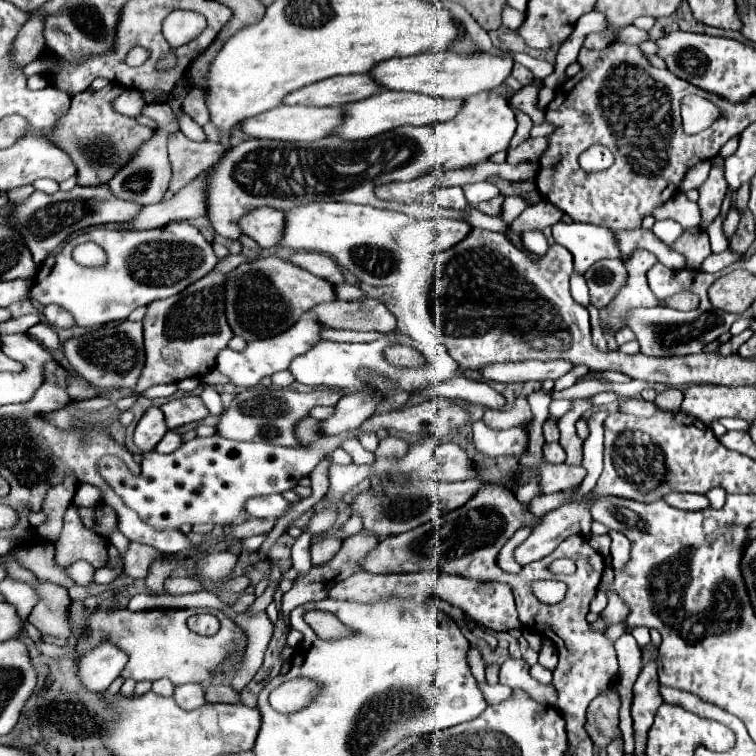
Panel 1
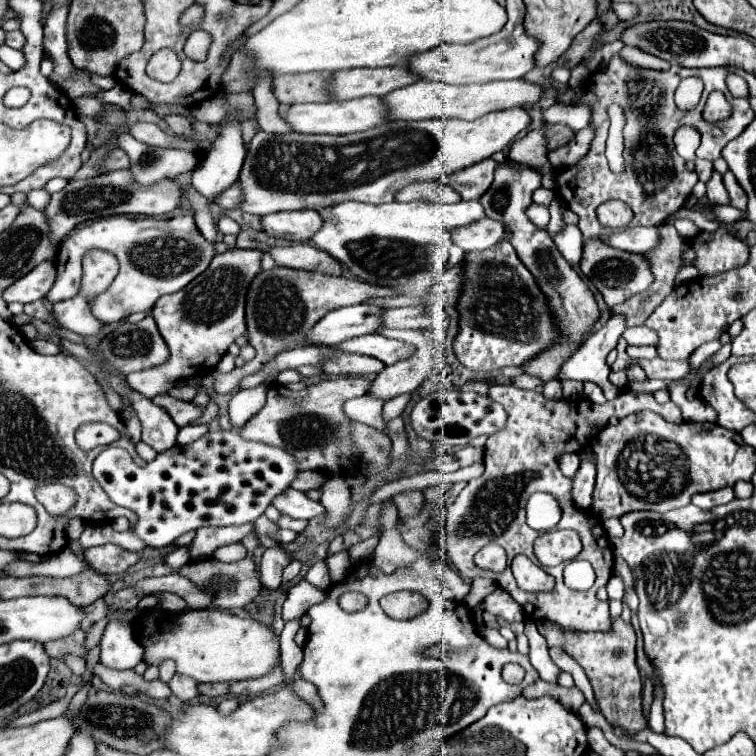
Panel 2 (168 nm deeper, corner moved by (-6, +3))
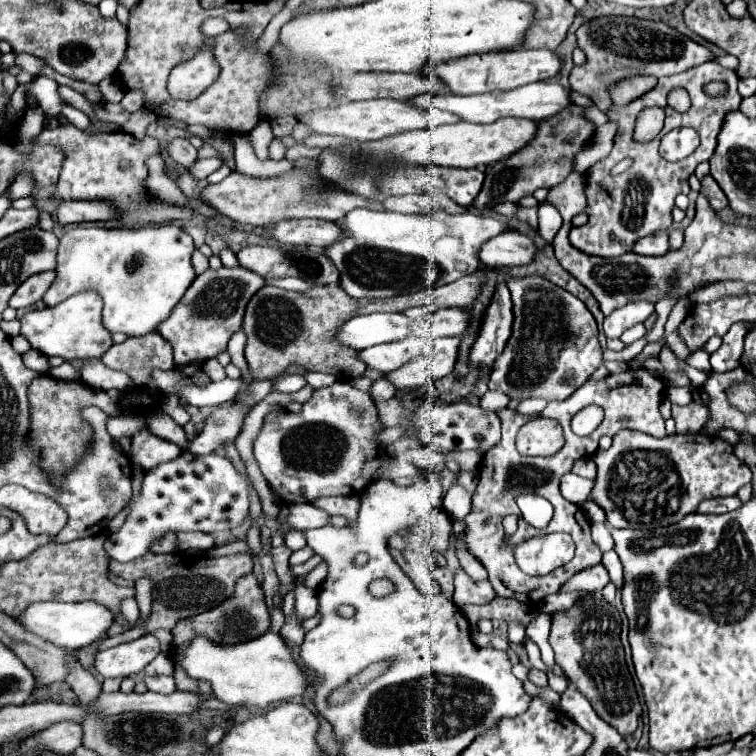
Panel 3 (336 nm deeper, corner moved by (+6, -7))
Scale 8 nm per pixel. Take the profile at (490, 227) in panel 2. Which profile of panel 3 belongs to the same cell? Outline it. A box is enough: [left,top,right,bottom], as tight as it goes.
[480,230,534,266]

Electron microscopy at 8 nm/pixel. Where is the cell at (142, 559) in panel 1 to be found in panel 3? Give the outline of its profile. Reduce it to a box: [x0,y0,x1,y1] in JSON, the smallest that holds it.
[178,532,216,550]

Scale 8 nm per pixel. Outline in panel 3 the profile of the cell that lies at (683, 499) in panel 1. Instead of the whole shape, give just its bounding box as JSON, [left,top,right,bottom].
[698,496,742,514]

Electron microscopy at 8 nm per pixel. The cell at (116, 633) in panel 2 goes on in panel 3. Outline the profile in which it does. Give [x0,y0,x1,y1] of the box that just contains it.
[94,634,160,678]

